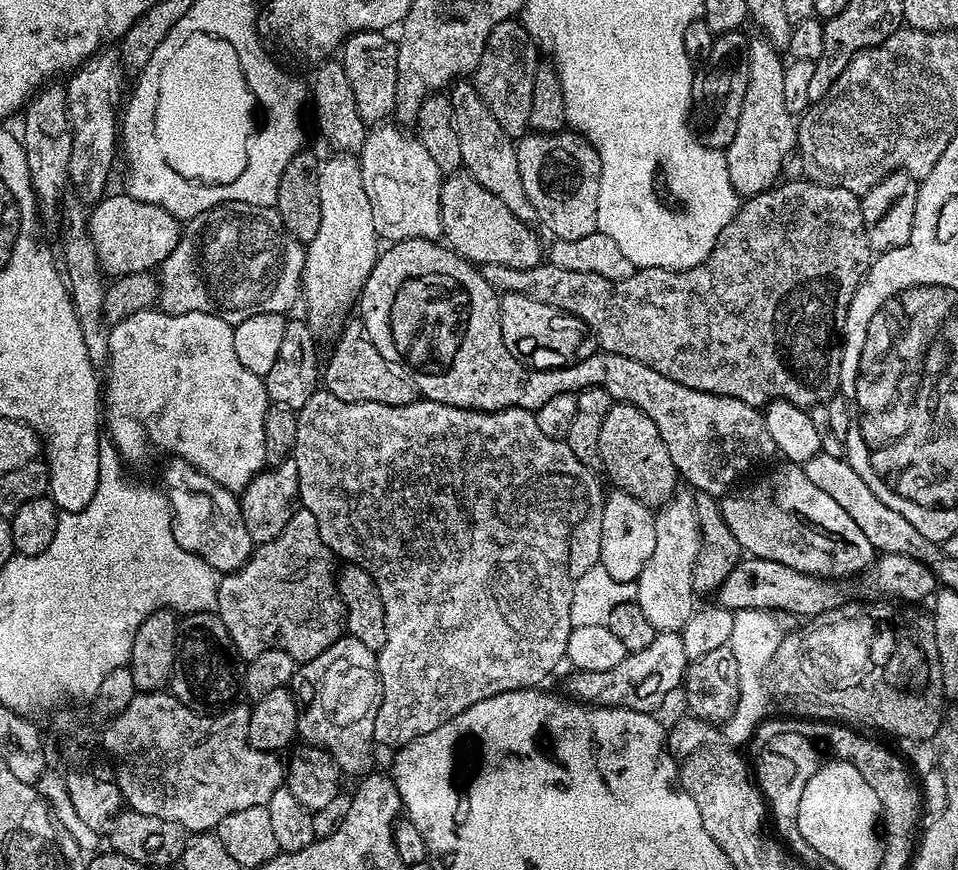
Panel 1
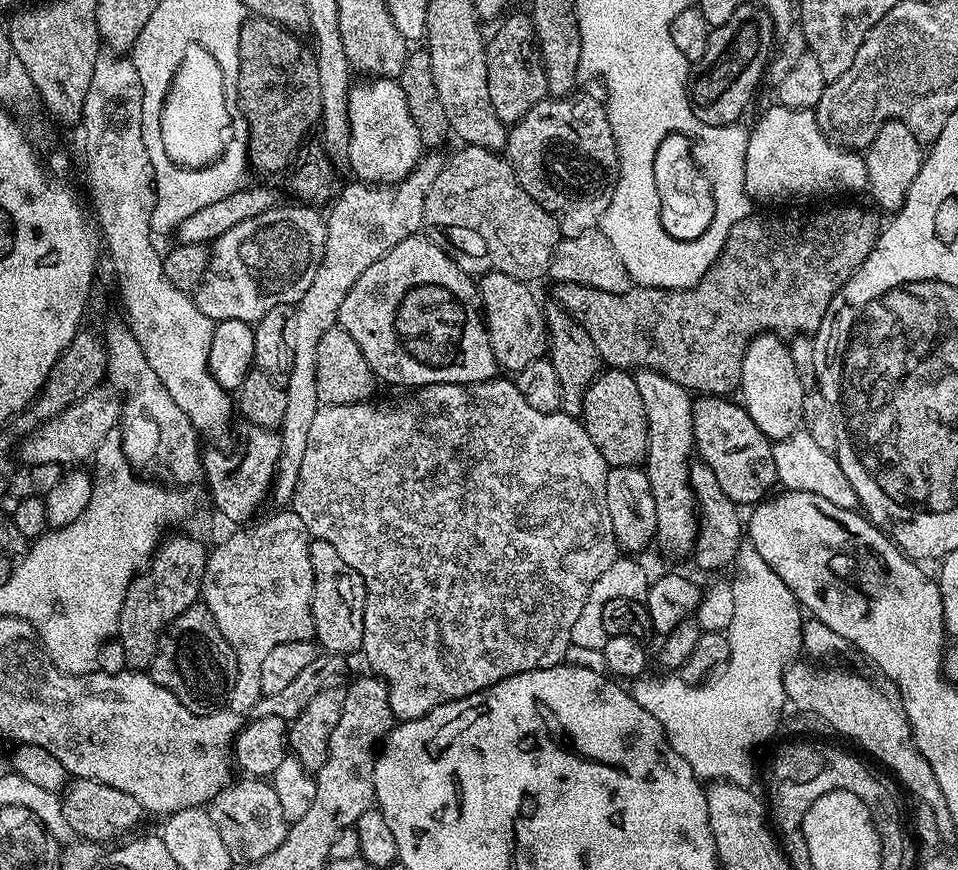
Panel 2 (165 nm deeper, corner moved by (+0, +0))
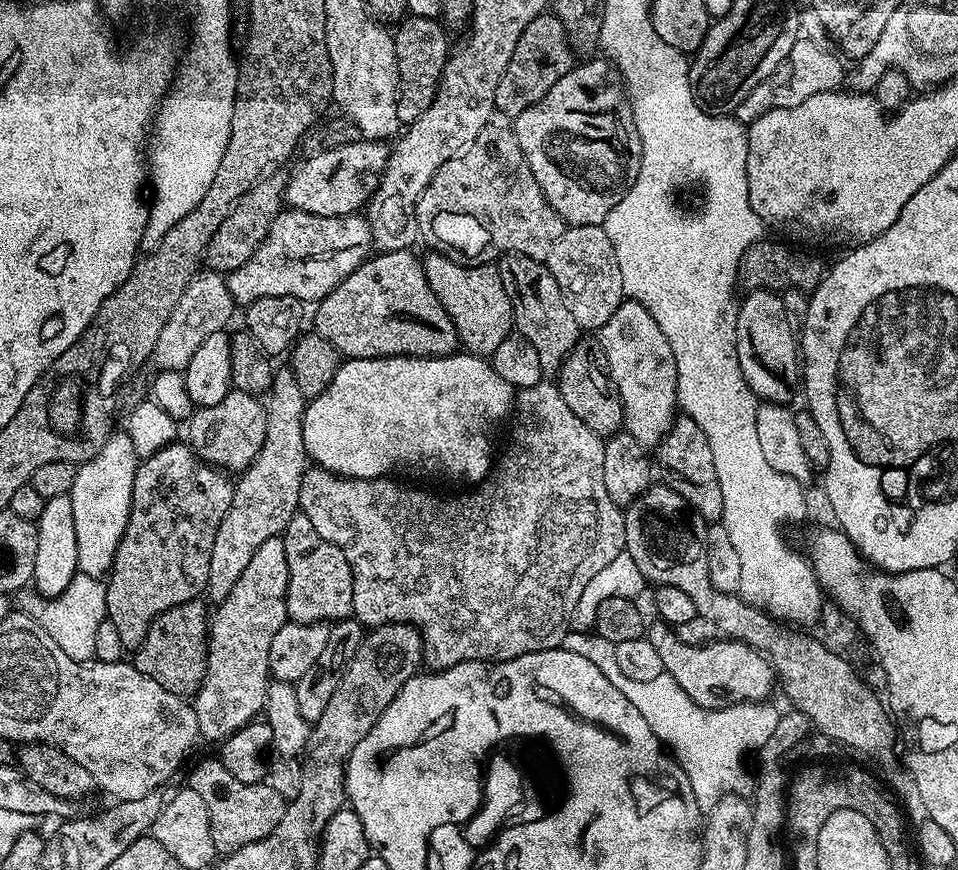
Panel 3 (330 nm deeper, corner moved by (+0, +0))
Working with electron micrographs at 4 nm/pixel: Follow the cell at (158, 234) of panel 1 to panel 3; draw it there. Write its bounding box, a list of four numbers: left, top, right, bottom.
[286,138,390,216]

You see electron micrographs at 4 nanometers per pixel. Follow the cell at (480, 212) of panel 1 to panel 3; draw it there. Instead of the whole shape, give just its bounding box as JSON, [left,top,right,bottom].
[416,126,565,264]

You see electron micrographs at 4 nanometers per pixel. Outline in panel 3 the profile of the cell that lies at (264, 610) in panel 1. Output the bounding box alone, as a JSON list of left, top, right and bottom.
[194,536,288,742]

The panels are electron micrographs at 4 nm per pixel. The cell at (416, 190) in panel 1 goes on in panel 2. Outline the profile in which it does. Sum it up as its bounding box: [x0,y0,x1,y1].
[346,78,422,184]

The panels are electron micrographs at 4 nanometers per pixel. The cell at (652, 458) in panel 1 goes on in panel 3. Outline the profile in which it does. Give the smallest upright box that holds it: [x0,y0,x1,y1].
[558,338,624,438]

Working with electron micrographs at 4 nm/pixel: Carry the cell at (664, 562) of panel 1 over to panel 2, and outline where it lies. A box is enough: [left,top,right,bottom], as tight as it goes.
[635,368,698,556]

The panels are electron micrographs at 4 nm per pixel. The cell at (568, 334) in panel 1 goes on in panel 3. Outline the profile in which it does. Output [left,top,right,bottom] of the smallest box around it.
[422,251,514,357]

